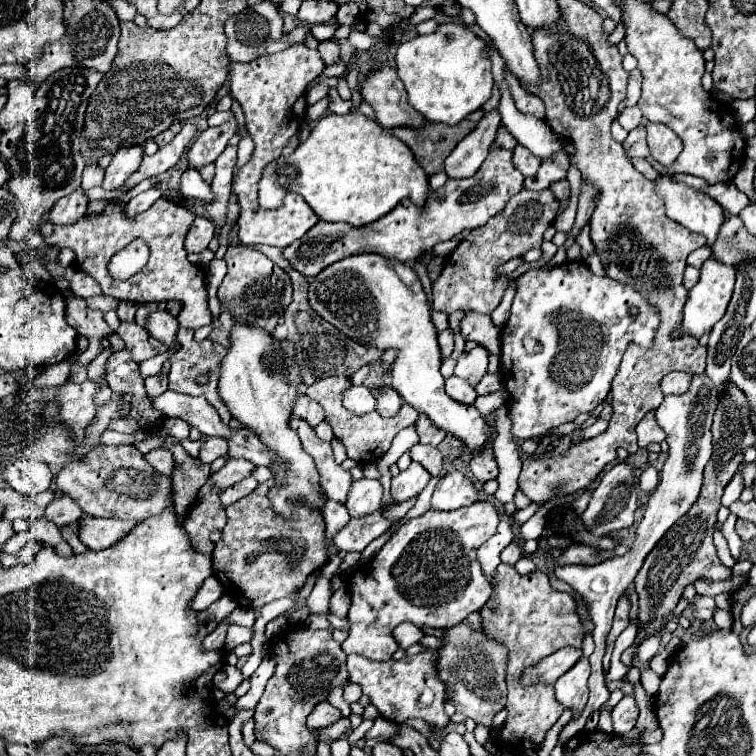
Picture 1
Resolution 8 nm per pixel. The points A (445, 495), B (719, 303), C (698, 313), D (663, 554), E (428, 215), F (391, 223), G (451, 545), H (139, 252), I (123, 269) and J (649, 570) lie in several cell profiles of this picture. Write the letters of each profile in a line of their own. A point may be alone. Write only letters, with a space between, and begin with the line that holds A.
A
B C
D J
E F
G
H I

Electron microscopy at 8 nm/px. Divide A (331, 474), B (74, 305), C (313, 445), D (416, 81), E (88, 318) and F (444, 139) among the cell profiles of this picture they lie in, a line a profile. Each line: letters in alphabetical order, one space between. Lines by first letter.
A C
B E
D
F

